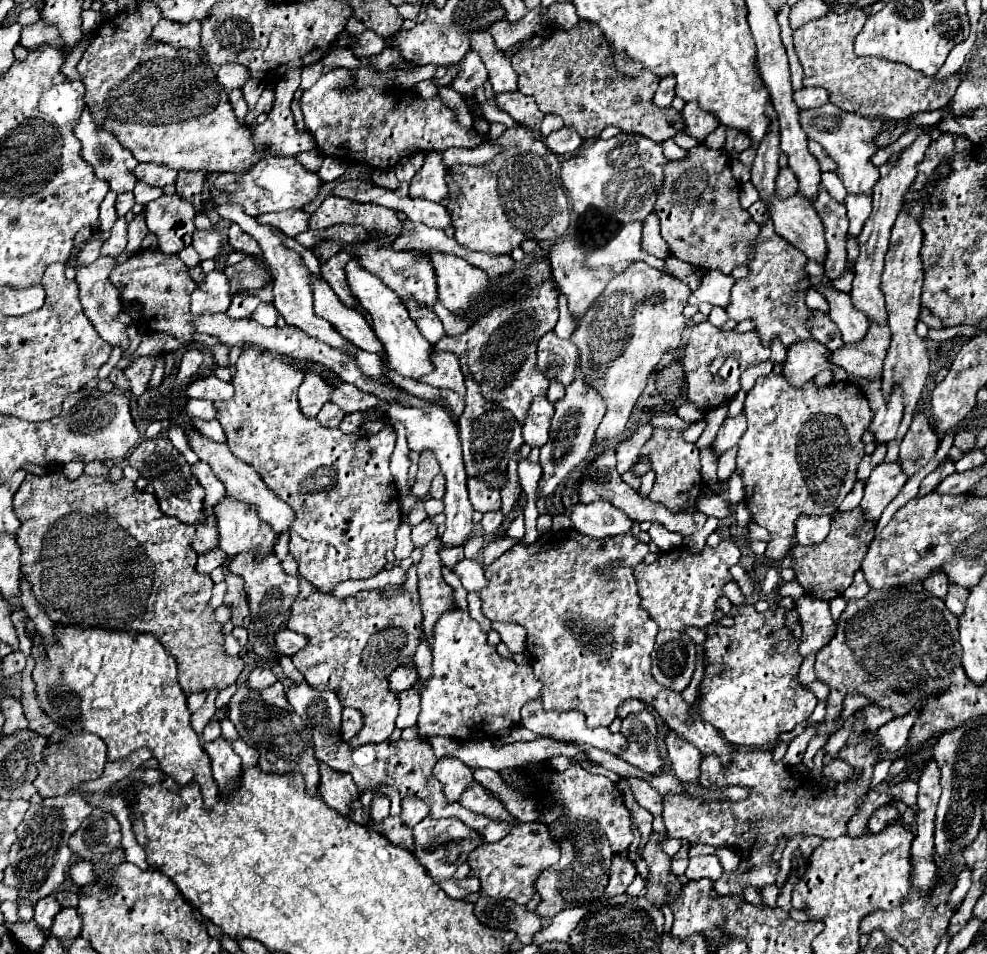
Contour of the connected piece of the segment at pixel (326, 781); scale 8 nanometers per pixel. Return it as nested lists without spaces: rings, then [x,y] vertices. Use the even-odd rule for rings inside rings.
[[[319,763],[321,773],[321,797],[327,805],[331,805],[337,813],[349,817],[349,809],[353,807],[353,801],[361,799],[361,791],[349,777],[349,773],[339,773],[329,769],[325,763]]]

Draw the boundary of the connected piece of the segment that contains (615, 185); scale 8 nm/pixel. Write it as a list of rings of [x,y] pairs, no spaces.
[[[619,133],[609,141],[599,139],[581,155],[563,161],[561,181],[575,213],[583,213],[587,207],[597,207],[611,213],[621,223],[645,221],[653,211],[663,181],[661,167],[665,163],[667,159],[659,143],[635,133]]]

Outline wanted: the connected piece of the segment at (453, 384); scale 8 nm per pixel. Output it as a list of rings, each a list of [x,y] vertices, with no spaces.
[[[433,353],[431,361],[435,365],[435,371],[429,373],[427,377],[421,377],[423,383],[429,383],[433,387],[441,389],[451,389],[459,397],[465,397],[465,383],[463,383],[463,373],[459,369],[457,357],[453,353]]]

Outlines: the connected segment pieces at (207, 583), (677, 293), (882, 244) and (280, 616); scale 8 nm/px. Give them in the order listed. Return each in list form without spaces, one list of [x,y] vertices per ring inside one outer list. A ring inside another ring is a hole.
[[[29,473],[13,497],[13,507],[21,521],[21,529],[17,533],[21,573],[27,575],[25,579],[31,583],[33,595],[53,623],[63,627],[97,627],[121,633],[155,635],[165,651],[175,657],[179,665],[179,685],[187,697],[197,691],[221,691],[237,681],[245,665],[241,657],[229,657],[221,649],[221,625],[213,621],[213,609],[207,605],[213,581],[209,575],[199,575],[195,571],[197,553],[191,549],[193,527],[173,517],[165,517],[165,513],[157,509],[153,495],[137,491],[129,479],[109,483],[107,477],[81,475],[77,481],[69,481],[61,473],[53,477],[35,477]],[[61,517],[77,519],[77,535],[65,535],[65,529],[49,529],[49,525],[57,525]],[[129,521],[135,521],[137,525],[129,527]]]
[[[637,261],[625,273],[615,275],[611,279],[611,283],[605,287],[605,293],[601,293],[601,297],[597,297],[597,301],[593,301],[589,313],[585,313],[585,317],[581,317],[581,321],[577,321],[577,327],[575,327],[573,335],[569,337],[569,341],[573,341],[579,349],[579,357],[581,357],[579,363],[581,363],[585,383],[593,385],[593,389],[597,389],[597,393],[601,393],[601,397],[605,397],[605,405],[607,405],[605,417],[599,423],[597,433],[595,433],[593,449],[605,447],[619,439],[619,435],[625,431],[625,425],[629,421],[629,415],[631,415],[631,409],[633,409],[637,397],[645,389],[649,373],[655,369],[655,365],[659,363],[663,353],[673,351],[675,347],[681,345],[681,333],[685,329],[683,307],[687,305],[689,295],[691,295],[691,289],[683,281],[675,279],[669,273],[657,271],[643,261]]]
[[[923,127],[923,135],[917,135],[917,139],[897,155],[897,165],[889,165],[883,163],[879,167],[881,171],[881,179],[873,189],[873,211],[869,215],[869,219],[865,221],[861,233],[859,233],[859,259],[855,263],[855,279],[853,279],[853,289],[851,289],[851,301],[855,305],[855,309],[863,311],[869,321],[873,325],[887,325],[887,311],[885,311],[885,301],[883,301],[883,293],[879,289],[881,283],[881,273],[883,273],[883,257],[887,253],[889,247],[889,235],[891,235],[891,227],[905,203],[905,193],[909,191],[909,185],[913,183],[913,179],[917,177],[917,165],[921,163],[921,157],[925,157],[925,149],[931,143],[931,135],[929,131],[937,129],[937,127]]]
[[[243,553],[243,555],[229,559],[229,569],[245,579],[245,593],[247,593],[249,611],[251,611],[251,623],[249,623],[247,631],[249,631],[249,643],[253,647],[253,653],[257,657],[277,659],[279,653],[275,649],[275,633],[283,627],[283,623],[289,615],[289,609],[291,609],[291,603],[297,599],[297,593],[299,593],[297,577],[289,577],[283,571],[279,559],[275,559],[275,555],[271,555],[271,559],[255,565],[253,557],[249,553]]]

